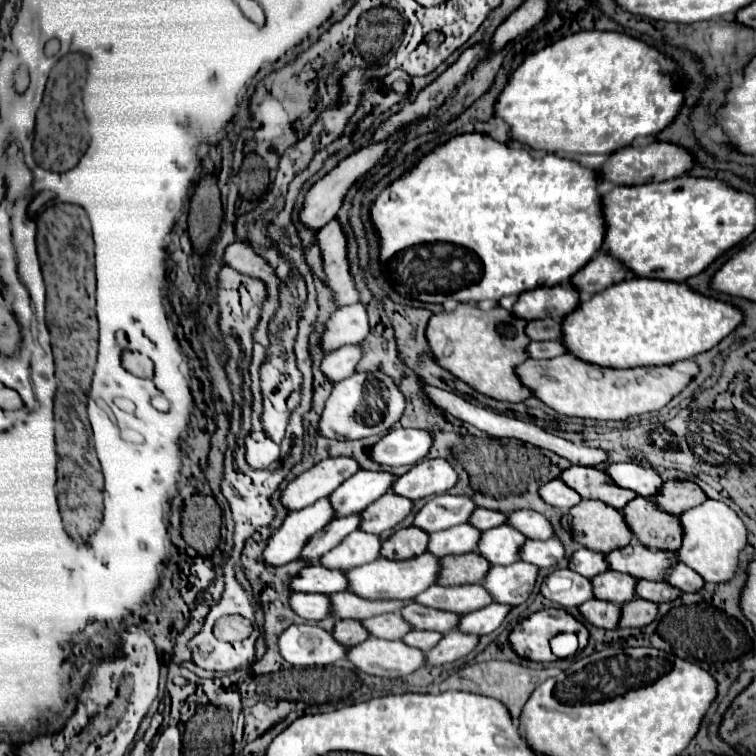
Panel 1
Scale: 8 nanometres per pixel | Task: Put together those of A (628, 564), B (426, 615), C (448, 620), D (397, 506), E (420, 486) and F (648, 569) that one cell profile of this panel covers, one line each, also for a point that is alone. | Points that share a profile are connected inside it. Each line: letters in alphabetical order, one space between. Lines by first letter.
A F
B C
D
E

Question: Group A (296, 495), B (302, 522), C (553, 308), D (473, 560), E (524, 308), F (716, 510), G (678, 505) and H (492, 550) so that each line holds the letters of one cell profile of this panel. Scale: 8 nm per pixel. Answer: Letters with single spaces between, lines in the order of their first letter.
A
B
C E
D
F
G
H

